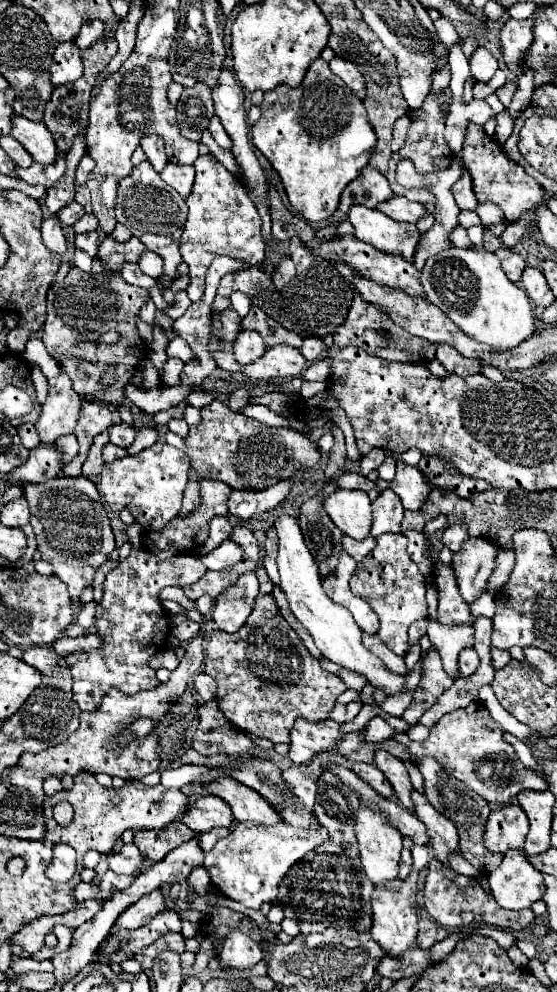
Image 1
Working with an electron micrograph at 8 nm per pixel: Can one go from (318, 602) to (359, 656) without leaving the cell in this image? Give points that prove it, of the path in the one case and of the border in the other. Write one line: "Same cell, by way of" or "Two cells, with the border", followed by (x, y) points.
Same cell, by way of (342, 628)

